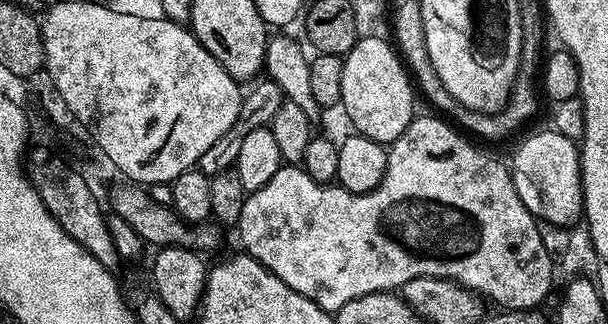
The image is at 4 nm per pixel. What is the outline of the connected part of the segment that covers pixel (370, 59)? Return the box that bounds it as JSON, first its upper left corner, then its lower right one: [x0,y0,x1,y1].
[340,37,414,145]

